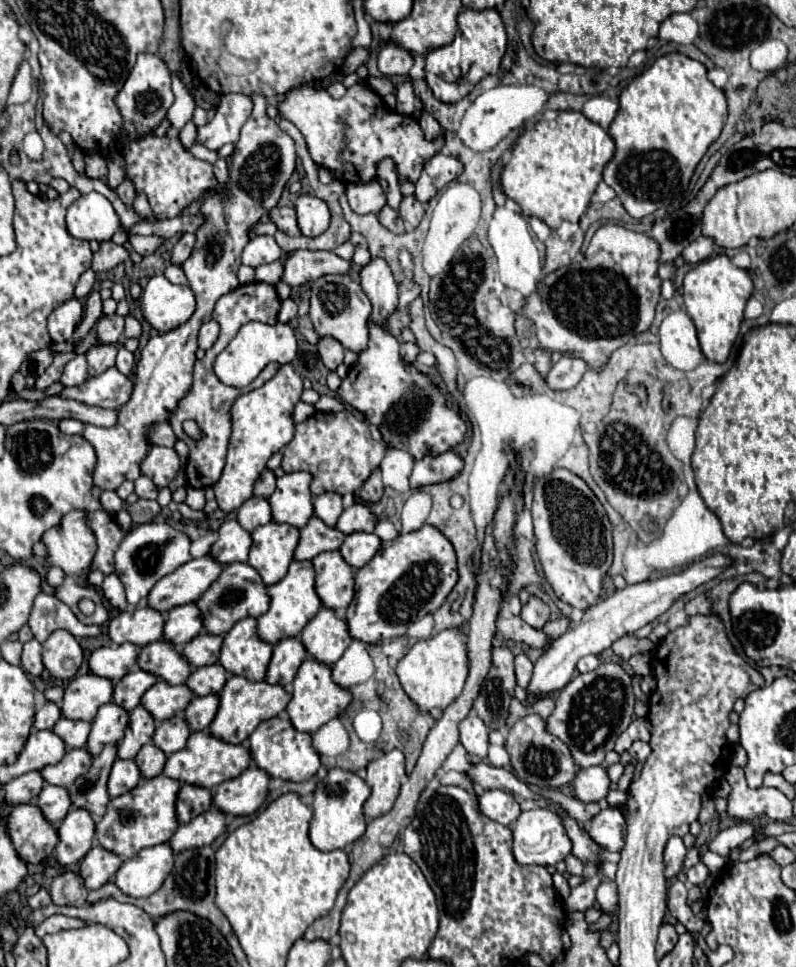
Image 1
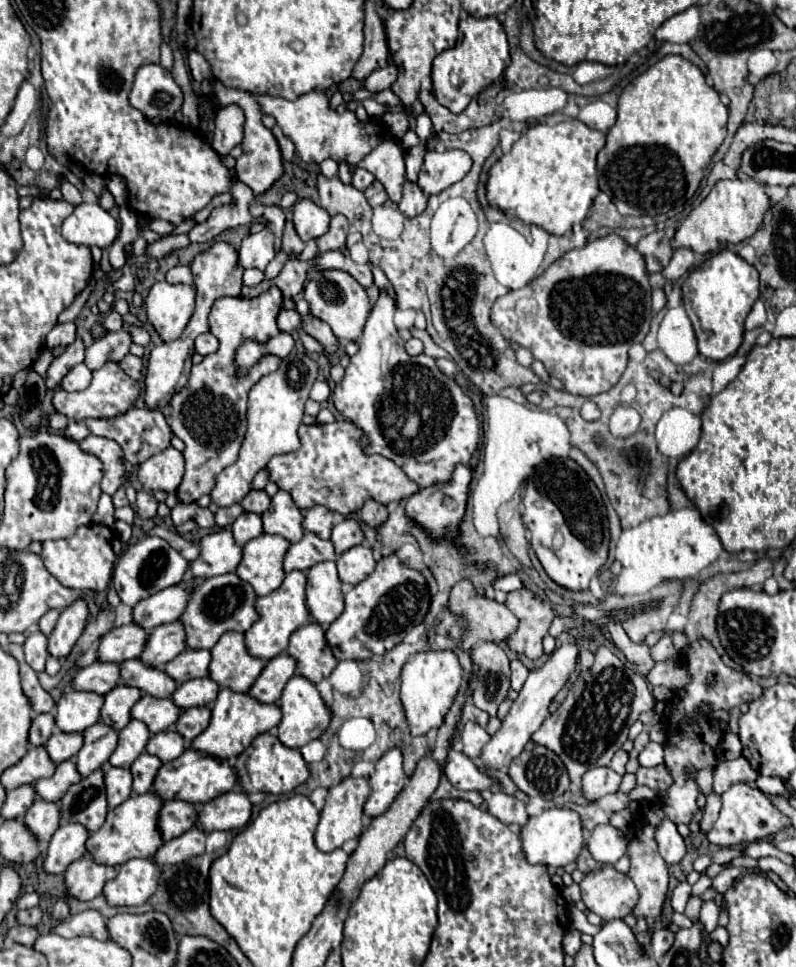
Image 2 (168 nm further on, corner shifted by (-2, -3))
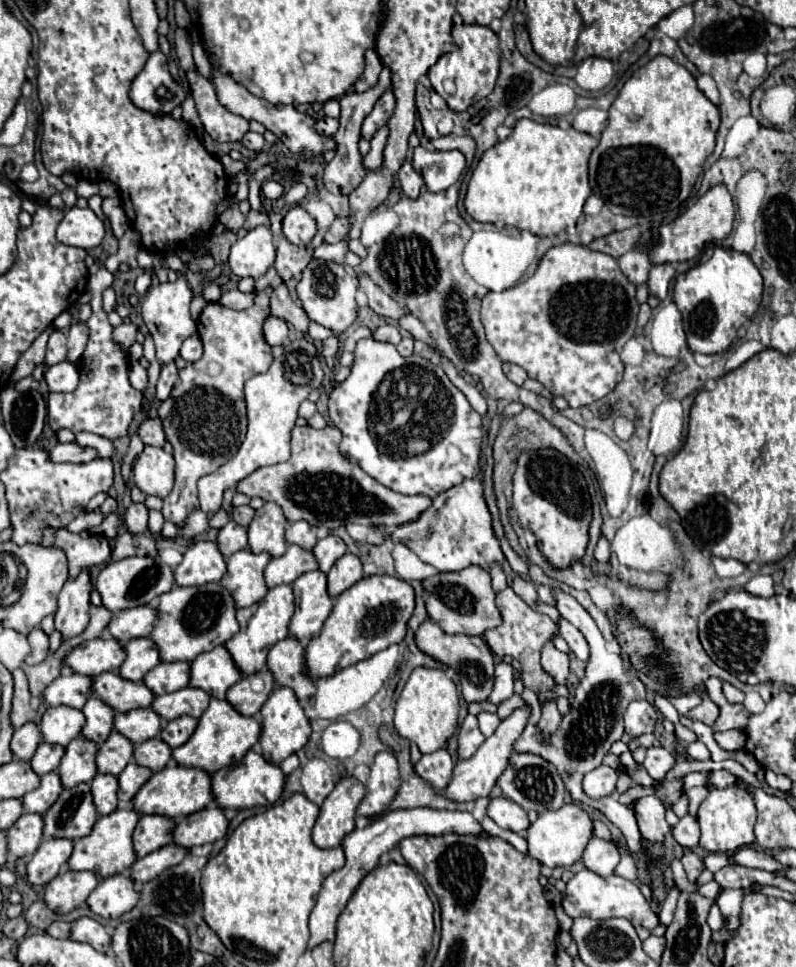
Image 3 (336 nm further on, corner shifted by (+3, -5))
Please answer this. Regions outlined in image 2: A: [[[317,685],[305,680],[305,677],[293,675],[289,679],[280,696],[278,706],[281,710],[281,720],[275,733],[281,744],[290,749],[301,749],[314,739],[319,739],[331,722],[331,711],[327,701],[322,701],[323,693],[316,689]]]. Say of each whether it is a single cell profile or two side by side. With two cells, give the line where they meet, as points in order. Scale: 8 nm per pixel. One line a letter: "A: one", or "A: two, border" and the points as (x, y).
A: one

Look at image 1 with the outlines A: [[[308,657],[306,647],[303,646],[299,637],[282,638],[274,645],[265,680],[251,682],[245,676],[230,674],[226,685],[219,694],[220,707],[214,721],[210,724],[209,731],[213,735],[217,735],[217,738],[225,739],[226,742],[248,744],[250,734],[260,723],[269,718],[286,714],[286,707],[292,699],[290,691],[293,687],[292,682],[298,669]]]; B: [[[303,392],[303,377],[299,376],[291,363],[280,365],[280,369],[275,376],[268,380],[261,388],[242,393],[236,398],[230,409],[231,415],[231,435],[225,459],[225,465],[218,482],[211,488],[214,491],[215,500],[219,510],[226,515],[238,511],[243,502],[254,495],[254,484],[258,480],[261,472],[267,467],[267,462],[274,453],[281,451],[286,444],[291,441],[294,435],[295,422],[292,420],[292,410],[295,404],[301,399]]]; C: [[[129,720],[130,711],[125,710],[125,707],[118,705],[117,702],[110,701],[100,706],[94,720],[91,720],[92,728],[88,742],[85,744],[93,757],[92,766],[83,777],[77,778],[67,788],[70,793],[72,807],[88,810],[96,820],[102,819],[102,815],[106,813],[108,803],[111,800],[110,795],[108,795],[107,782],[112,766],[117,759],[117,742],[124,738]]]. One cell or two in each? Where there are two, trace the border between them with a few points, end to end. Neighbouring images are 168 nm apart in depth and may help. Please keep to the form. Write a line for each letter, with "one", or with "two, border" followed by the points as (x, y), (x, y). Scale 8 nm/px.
A: two, border (265, 678), (269, 682), (281, 683), (289, 690)
B: one
C: two, border (116, 743), (108, 743), (93, 757)

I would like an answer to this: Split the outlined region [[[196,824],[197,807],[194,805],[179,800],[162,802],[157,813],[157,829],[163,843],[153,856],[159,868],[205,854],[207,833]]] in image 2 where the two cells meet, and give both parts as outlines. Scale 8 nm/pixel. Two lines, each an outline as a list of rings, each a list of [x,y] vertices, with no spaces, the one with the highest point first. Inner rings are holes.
[[[170,800],[162,802],[157,813],[157,829],[162,841],[171,841],[197,824],[197,807],[185,801]]]
[[[194,826],[192,829],[188,829],[186,833],[172,838],[171,841],[163,842],[154,853],[154,863],[159,868],[164,868],[205,854],[206,839],[207,833],[204,833],[198,826]]]

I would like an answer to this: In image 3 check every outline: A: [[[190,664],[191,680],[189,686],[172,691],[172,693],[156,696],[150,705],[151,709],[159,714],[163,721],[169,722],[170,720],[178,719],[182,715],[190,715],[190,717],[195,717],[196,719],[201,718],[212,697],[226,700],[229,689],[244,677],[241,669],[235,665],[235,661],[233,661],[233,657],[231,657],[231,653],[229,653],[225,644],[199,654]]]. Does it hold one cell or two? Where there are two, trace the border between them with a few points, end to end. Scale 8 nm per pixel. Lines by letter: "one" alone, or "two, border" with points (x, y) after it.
A: two, border (189, 686), (202, 688), (211, 697)

